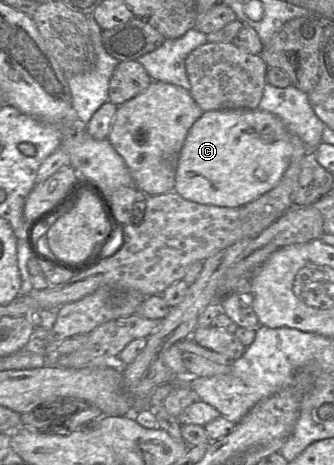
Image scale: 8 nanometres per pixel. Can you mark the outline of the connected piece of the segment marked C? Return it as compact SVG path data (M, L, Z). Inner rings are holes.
M259 109L203 112L186 135L173 191L200 204L244 206L274 188L282 178L293 152L291 135L279 117Z

